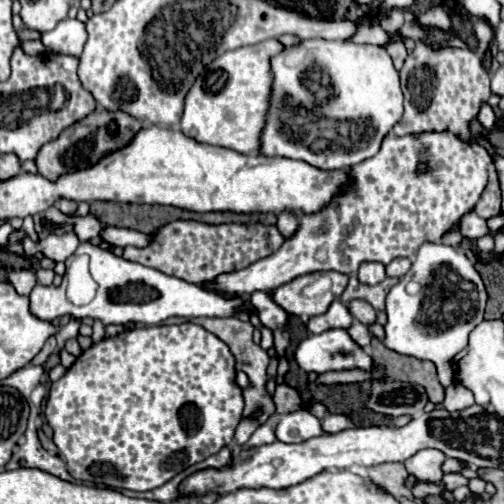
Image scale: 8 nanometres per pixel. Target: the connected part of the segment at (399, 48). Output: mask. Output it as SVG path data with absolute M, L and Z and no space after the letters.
M390 42L390 44L386 46L386 50L388 50L388 54L392 56L394 66L400 70L402 64L404 64L404 60L406 60L406 48L404 48L404 42Z

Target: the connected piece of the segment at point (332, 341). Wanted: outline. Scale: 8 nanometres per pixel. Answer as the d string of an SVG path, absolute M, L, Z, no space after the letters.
M342 328L306 336L296 348L296 362L306 372L362 368L372 372L372 358Z

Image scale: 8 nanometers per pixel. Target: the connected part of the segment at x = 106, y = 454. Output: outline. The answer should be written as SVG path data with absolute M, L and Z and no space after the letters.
M192 322L132 328L92 344L58 382L52 382L44 412L70 476L108 488L146 492L230 446L244 410L242 390L232 384L234 364L230 348Z

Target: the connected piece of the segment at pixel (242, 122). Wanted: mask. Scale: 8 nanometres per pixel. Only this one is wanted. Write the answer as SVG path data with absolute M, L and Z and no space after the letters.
M264 40L260 44L224 52L212 60L206 72L194 80L186 94L180 122L182 132L202 144L230 148L240 154L256 154L272 90L270 58L282 48L284 46L278 40Z

